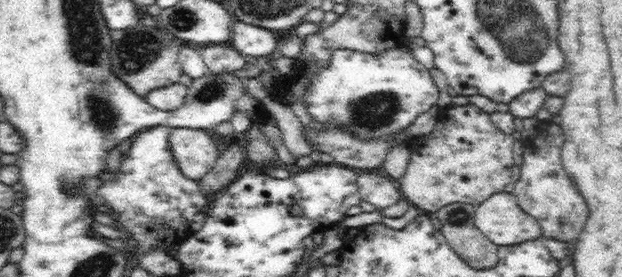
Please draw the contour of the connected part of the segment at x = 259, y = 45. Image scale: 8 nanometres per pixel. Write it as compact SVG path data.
M238 20L231 26L230 44L244 56L273 57L278 48L274 31Z

